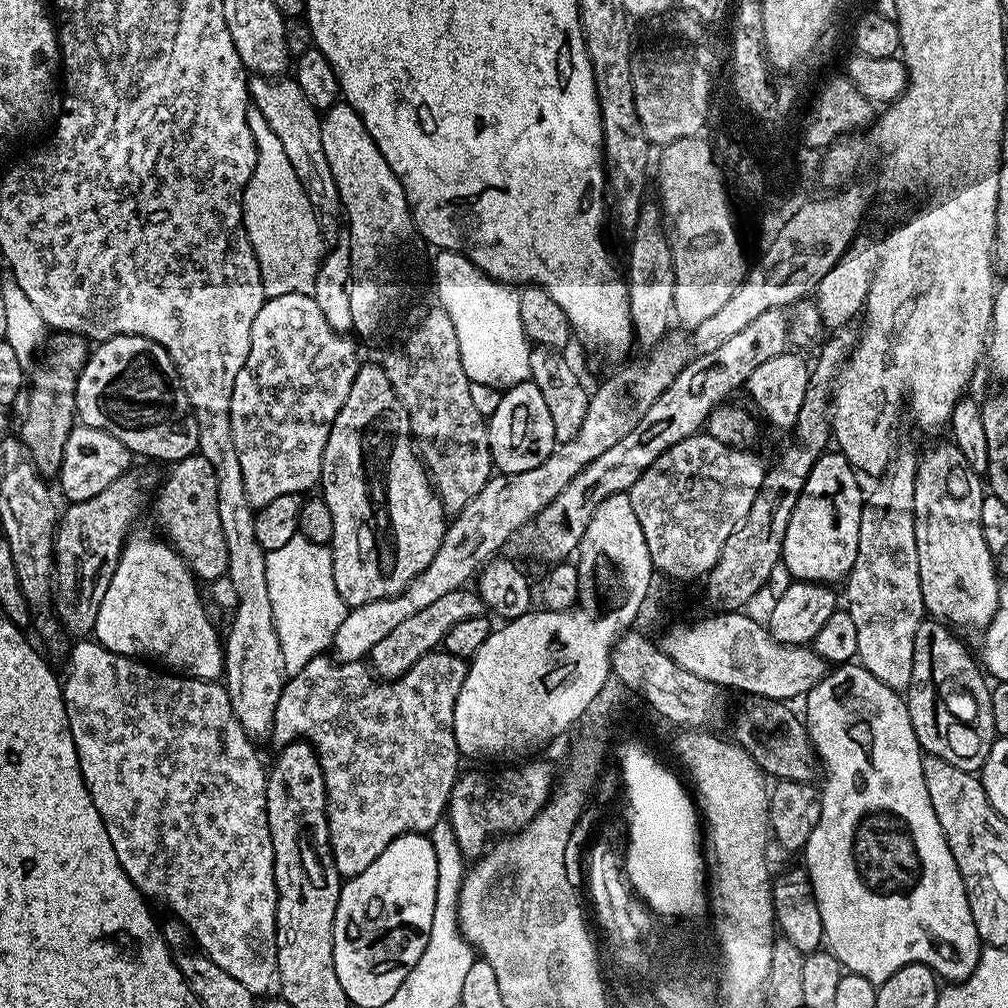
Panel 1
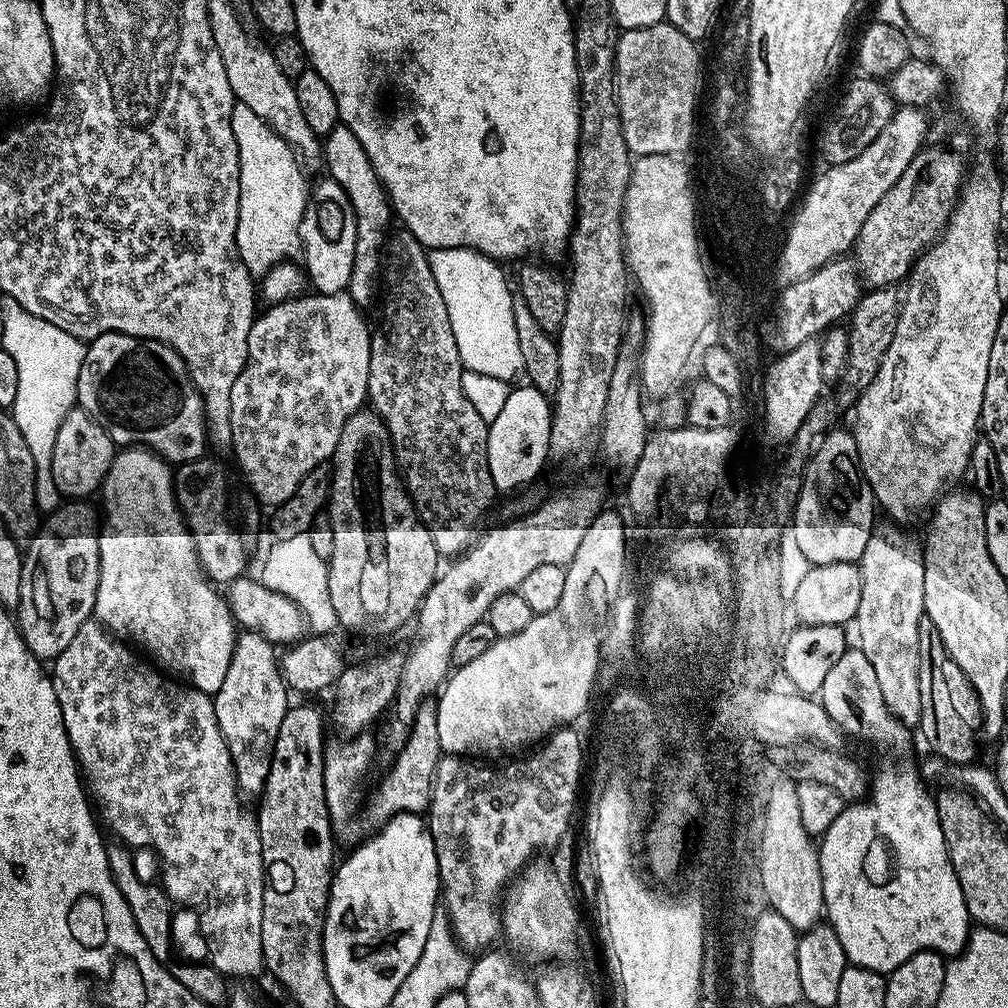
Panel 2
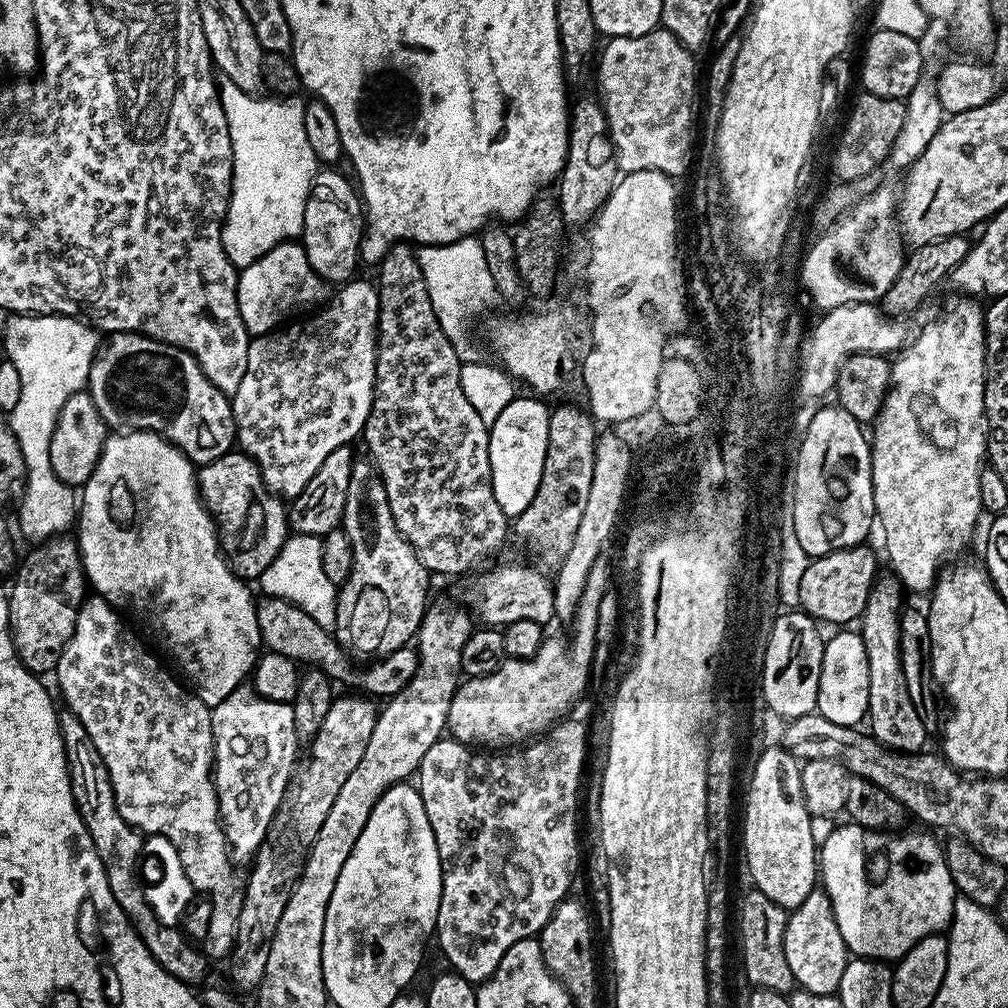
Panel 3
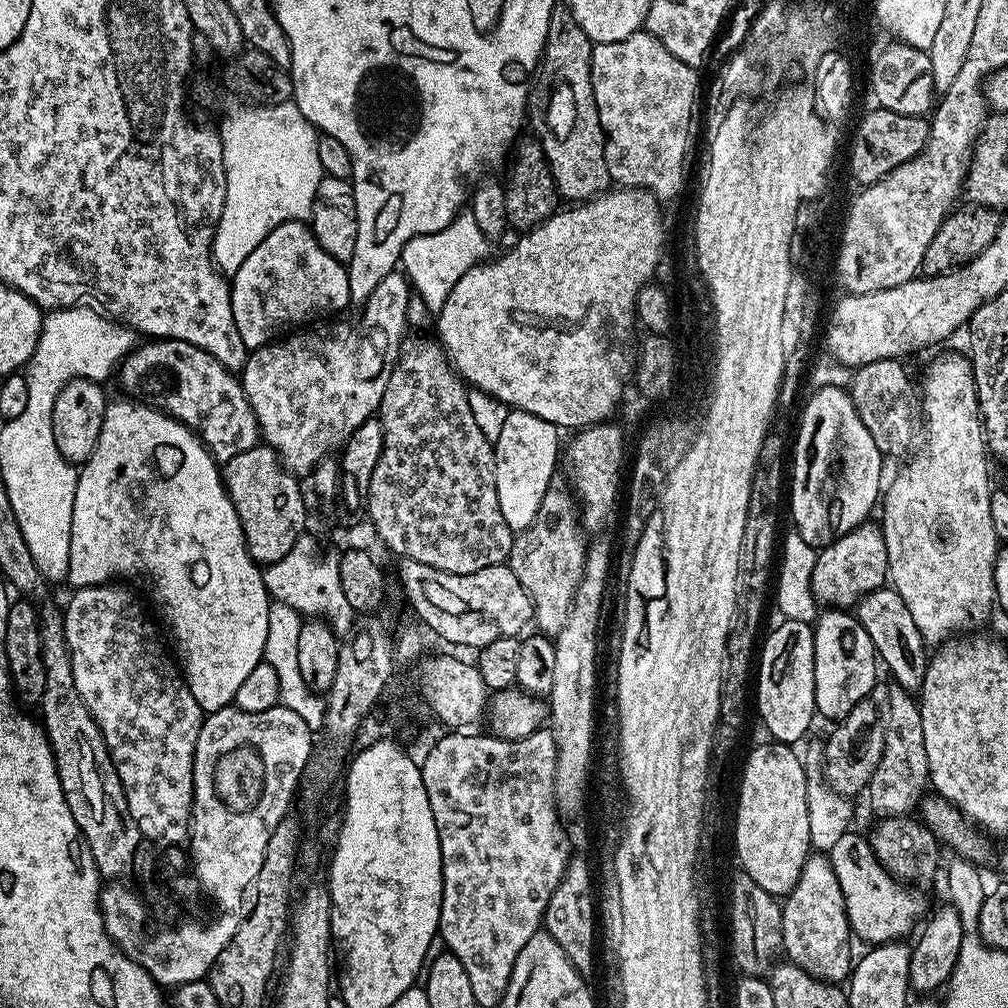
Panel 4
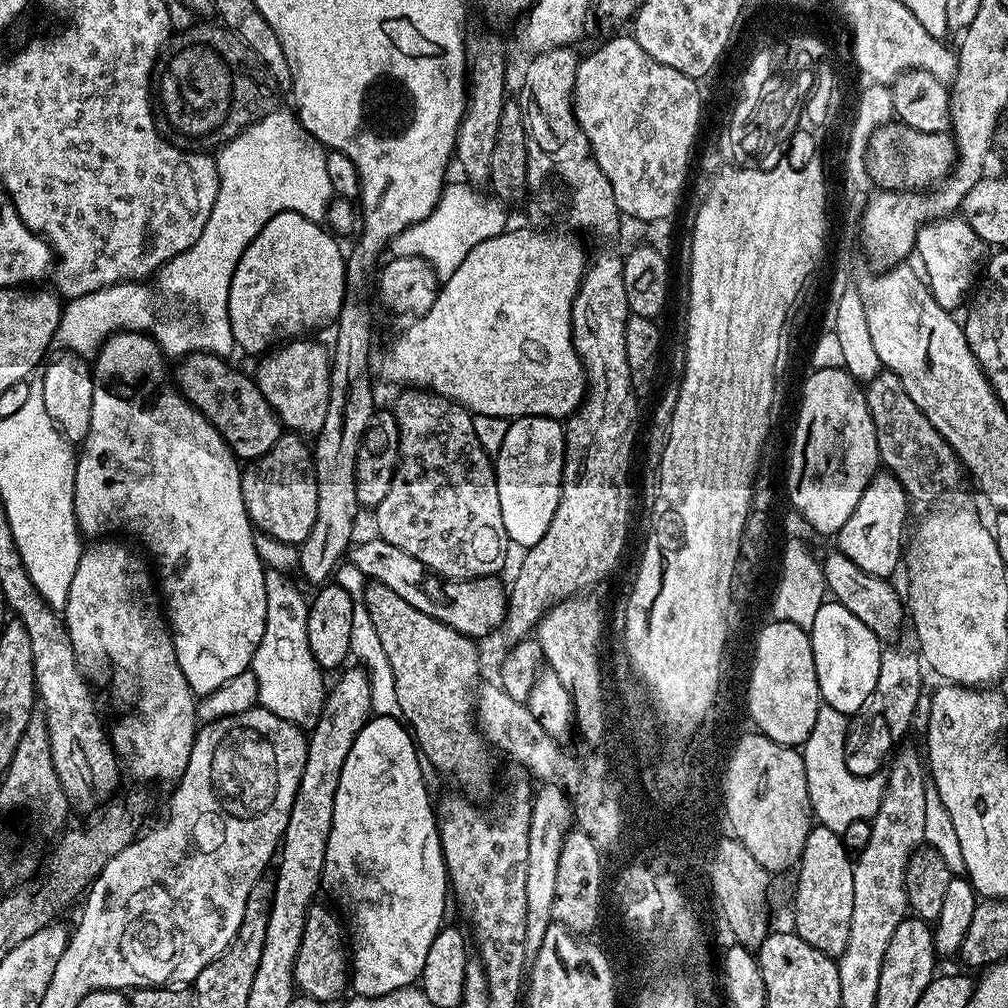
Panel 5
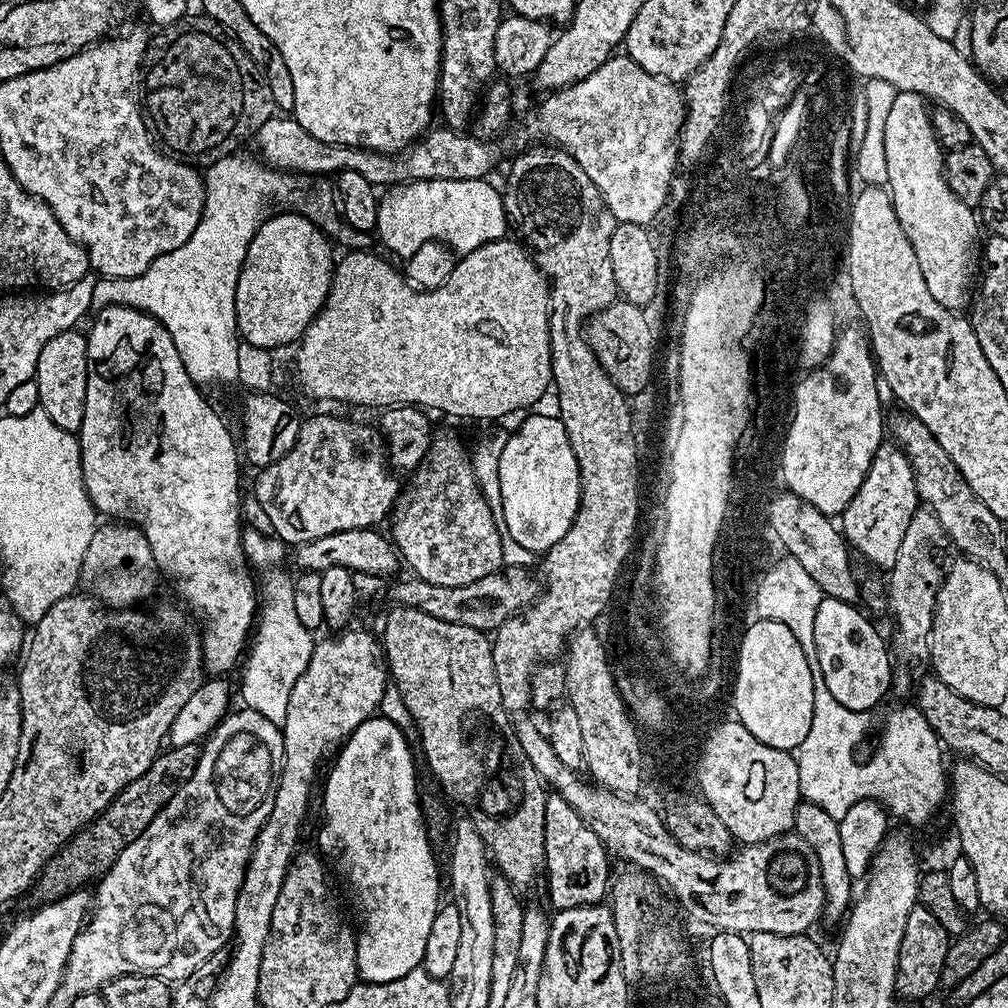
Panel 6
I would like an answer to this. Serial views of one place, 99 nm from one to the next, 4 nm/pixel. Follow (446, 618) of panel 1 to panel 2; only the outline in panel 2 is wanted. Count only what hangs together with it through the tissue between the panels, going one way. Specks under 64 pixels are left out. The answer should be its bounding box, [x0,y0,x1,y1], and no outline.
[330,652,405,738]

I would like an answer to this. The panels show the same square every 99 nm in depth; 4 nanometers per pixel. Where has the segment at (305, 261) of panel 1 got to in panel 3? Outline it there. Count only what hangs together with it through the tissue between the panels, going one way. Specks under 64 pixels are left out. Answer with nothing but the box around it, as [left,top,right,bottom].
[218,79,318,270]

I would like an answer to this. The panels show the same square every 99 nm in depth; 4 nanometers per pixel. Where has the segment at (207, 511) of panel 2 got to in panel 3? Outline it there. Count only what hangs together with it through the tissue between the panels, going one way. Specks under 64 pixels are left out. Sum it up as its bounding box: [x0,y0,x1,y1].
[196,450,290,582]

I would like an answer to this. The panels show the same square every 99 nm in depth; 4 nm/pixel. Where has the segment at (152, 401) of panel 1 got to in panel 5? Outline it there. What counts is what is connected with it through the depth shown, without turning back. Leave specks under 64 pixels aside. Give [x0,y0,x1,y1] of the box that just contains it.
[174,352,282,462]

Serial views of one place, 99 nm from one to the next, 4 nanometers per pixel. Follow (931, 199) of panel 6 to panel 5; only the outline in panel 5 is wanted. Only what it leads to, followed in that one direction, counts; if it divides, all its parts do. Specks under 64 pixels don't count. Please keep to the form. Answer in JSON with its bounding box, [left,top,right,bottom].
[914,218,986,310]

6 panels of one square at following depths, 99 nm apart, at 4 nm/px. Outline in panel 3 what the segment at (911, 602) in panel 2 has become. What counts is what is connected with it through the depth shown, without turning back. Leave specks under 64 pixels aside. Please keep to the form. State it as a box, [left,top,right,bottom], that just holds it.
[862,575,929,753]

